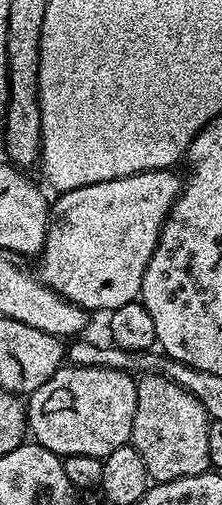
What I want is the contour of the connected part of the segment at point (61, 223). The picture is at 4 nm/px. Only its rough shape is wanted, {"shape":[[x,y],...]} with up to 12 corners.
{"shape":[[95,182],[51,204],[39,279],[108,314],[143,270],[183,183]]}

